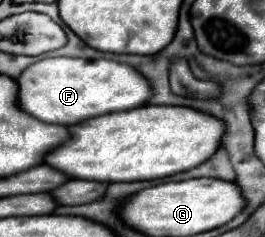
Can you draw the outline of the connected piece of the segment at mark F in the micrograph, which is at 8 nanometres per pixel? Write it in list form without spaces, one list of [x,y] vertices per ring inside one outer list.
[[[47,57],[27,67],[17,83],[21,109],[39,121],[59,125],[75,125],[105,113],[129,111],[145,105],[153,97],[153,87],[147,77],[127,63],[109,59],[87,61],[71,57]]]

